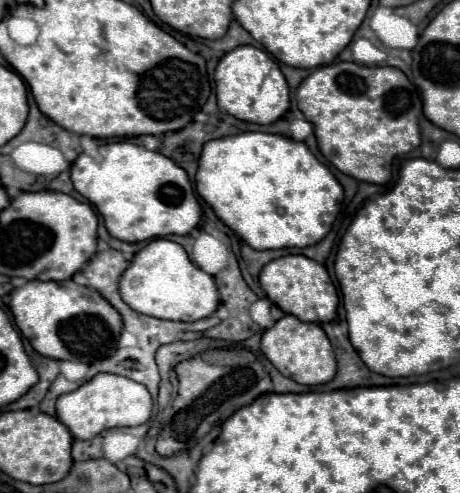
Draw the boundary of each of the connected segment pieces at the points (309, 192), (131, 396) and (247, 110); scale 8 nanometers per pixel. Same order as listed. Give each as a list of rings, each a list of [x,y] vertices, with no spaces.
[[[265,132],[209,140],[199,158],[195,184],[215,214],[255,250],[317,244],[331,230],[343,202],[341,184],[303,142]]]
[[[97,374],[87,384],[79,386],[69,394],[59,396],[57,400],[57,418],[79,440],[91,440],[101,430],[107,428],[141,426],[151,418],[151,410],[153,410],[153,400],[149,396],[149,390],[139,382],[133,382],[117,374]]]
[[[237,46],[221,58],[215,70],[217,106],[231,116],[255,124],[273,124],[289,110],[289,86],[279,64],[261,48]]]

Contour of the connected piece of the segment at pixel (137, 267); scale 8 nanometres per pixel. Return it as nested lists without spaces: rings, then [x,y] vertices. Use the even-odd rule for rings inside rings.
[[[151,240],[135,254],[119,282],[121,298],[135,310],[147,316],[175,322],[195,322],[211,316],[219,306],[219,294],[213,276],[191,264],[183,246],[173,240]]]

